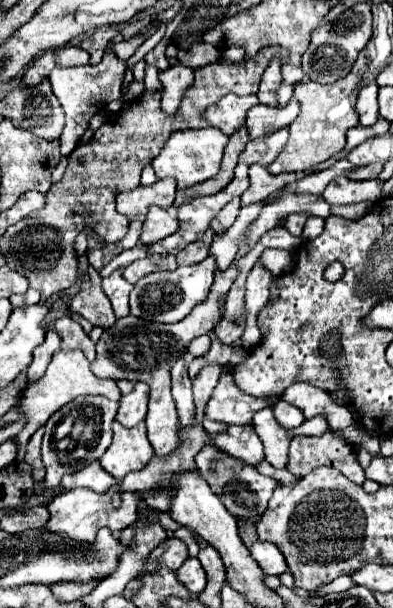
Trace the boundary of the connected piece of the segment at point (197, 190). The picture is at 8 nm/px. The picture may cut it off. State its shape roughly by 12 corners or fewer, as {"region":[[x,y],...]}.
{"region":[[247,125],[229,137],[219,173],[179,189],[173,205],[219,193],[233,179],[239,153],[249,141]]}

